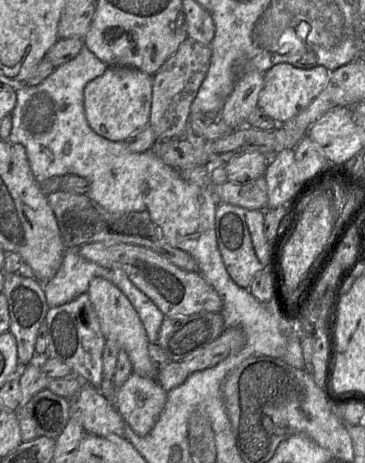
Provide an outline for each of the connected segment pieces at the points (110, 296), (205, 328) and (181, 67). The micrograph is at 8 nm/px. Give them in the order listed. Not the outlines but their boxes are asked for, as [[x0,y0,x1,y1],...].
[[87,277,159,379],[156,312,225,361],[148,38,210,139]]

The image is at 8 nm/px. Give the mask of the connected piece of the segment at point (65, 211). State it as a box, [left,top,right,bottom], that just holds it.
[47,190,198,272]

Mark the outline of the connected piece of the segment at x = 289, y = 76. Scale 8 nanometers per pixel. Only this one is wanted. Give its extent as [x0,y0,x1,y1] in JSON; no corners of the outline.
[258,63,330,123]

